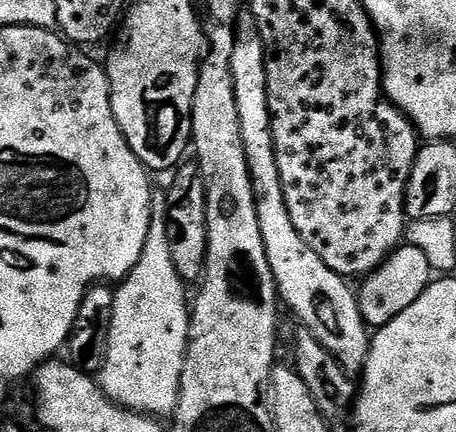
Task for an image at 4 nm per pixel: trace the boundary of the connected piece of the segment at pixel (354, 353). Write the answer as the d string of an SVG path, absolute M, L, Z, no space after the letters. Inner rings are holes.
M245 16L235 26L235 46L231 52L231 80L235 82L235 105L239 111L239 132L243 136L243 152L247 152L247 168L251 172L251 188L255 196L255 212L259 216L259 233L263 236L263 248L267 252L267 264L271 264L271 272L275 276L277 293L280 301L301 321L300 325L309 330L335 360L339 360L342 368L357 376L364 371L365 358L369 354L371 330L365 327L366 315L363 307L348 281L336 274L318 254L312 250L307 240L295 232L295 224L291 224L291 215L287 213L287 200L283 200L283 180L279 180L279 164L275 164L275 144L271 132L271 108L267 104L267 72L265 71L265 42L257 31L257 23L252 17Z

